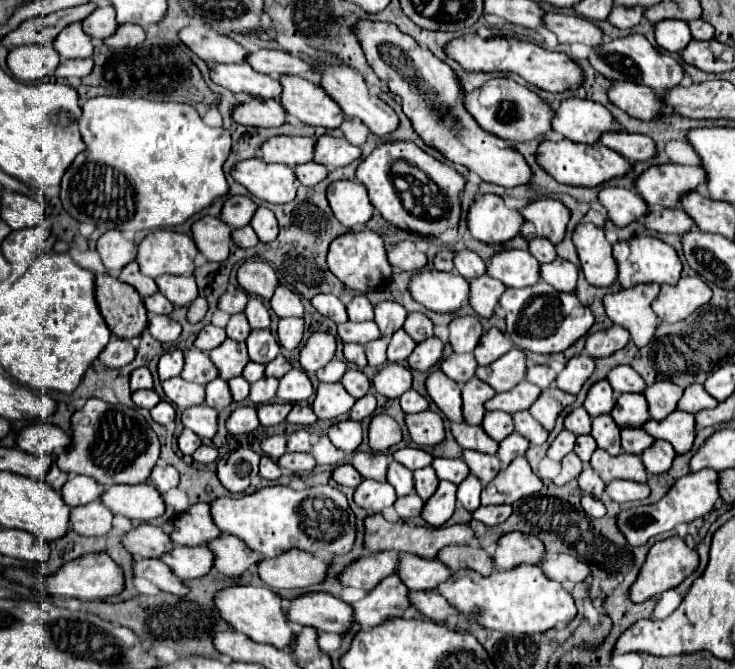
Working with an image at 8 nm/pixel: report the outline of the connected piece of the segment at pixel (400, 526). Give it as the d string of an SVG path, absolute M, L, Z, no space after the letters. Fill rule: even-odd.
M380 513L368 515L364 519L364 547L368 551L386 551L394 549L398 553L416 553L424 559L436 559L436 553L446 545L462 545L474 537L472 529L466 525L450 525L450 527L412 527L404 521L390 523Z

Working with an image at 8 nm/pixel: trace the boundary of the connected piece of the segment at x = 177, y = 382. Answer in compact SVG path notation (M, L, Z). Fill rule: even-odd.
M172 377L162 381L162 389L168 401L180 409L188 409L188 407L204 403L204 387L198 383L184 381L182 377Z

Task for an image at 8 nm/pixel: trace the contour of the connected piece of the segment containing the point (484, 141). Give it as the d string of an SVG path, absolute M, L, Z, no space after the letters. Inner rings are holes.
M358 19L354 35L362 43L362 51L374 73L386 81L392 93L402 97L402 109L412 121L414 131L422 141L440 151L452 163L460 163L480 175L488 183L516 187L530 183L532 171L522 155L504 139L484 131L462 105L462 89L456 73L428 49L420 47L410 35L398 31L392 23Z

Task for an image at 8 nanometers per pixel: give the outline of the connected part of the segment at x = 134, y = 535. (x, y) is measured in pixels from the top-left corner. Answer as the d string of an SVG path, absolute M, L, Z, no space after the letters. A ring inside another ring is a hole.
M140 523L140 525L132 527L128 533L122 535L120 543L136 559L138 557L142 557L142 559L144 557L160 557L174 547L168 533L164 533L160 527L150 525L150 523Z

